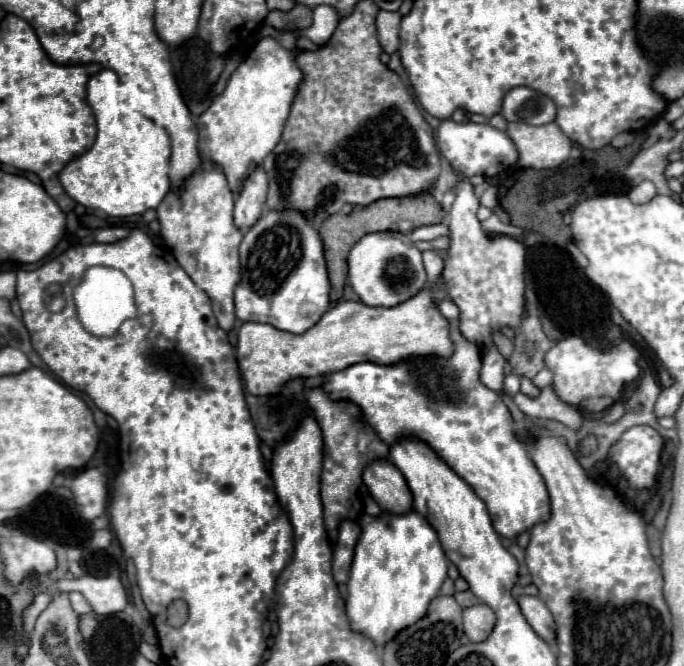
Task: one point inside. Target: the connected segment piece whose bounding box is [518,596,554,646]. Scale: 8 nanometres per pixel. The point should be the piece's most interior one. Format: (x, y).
(534, 610)

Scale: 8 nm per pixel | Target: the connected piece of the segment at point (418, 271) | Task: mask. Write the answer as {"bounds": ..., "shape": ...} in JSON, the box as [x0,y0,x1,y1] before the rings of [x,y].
{"bounds":[348,232,426,306],"shape":[[[402,232],[366,234],[350,250],[348,284],[368,306],[396,306],[424,288],[426,272],[422,266],[422,254]]]}

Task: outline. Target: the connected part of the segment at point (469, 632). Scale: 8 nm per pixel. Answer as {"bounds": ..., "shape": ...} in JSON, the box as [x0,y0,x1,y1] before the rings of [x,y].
{"bounds":[464,604,496,642],"shape":[[[476,604],[464,610],[464,632],[470,642],[482,642],[490,636],[496,624],[496,614],[486,604]]]}

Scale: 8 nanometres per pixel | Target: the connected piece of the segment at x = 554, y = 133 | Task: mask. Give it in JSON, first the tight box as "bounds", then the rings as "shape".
{"bounds":[508,122,572,168],"shape":[[[510,122],[508,136],[518,146],[518,164],[526,168],[556,168],[570,158],[572,142],[564,136],[556,122],[530,126],[524,122]]]}

